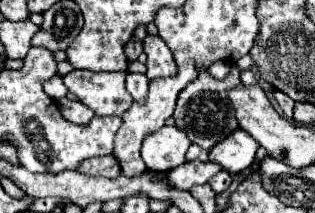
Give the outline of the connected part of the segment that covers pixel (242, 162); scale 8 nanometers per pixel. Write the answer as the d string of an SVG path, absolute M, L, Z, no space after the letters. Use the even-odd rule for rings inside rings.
M238 129L232 135L228 135L224 143L218 143L210 151L210 161L218 163L230 175L236 175L252 165L256 149L258 149L258 143L246 131Z

